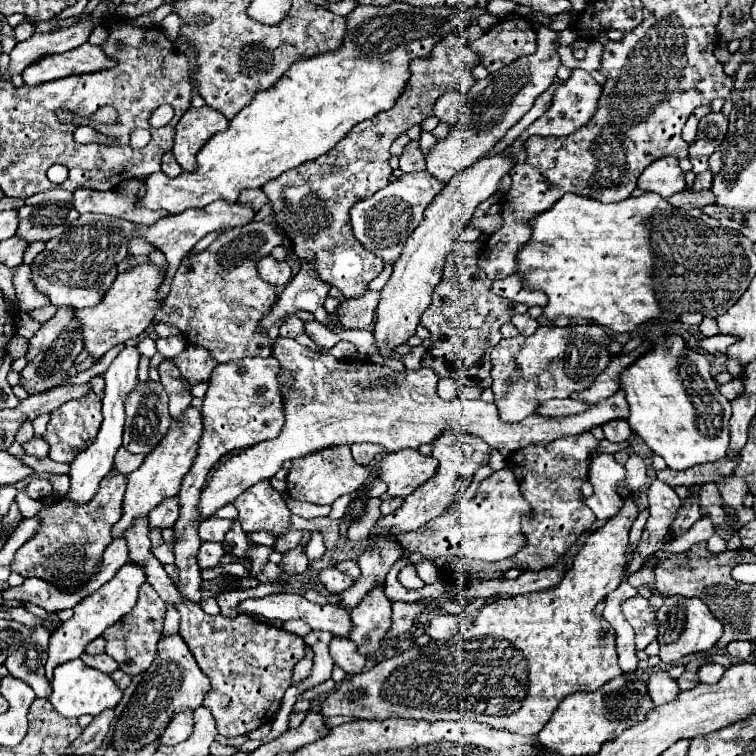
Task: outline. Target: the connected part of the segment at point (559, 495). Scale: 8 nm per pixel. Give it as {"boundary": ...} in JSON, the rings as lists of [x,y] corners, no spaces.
{"boundary":[[[586,432],[554,440],[546,446],[532,444],[506,458],[506,466],[516,474],[522,496],[532,506],[532,518],[524,518],[522,522],[526,546],[514,556],[518,564],[526,566],[528,570],[552,566],[596,520],[594,512],[584,506],[580,492],[582,484],[588,480],[588,464],[596,446],[598,440]]]}

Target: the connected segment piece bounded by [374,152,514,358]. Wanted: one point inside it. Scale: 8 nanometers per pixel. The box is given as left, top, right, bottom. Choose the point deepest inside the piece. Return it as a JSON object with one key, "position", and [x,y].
{"position":[408,293]}

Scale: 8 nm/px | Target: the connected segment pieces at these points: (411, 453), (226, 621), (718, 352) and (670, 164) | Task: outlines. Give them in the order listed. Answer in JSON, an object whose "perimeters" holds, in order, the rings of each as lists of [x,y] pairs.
{"perimeters":[[[[406,448],[392,452],[378,464],[378,476],[388,484],[390,496],[406,498],[418,486],[426,484],[438,468],[438,460],[432,456],[422,456],[418,450]]],[[[138,518],[130,534],[126,534],[126,540],[130,548],[130,562],[146,562],[144,570],[148,576],[148,584],[154,586],[164,602],[174,600],[174,606],[182,616],[180,636],[194,654],[200,670],[212,682],[212,688],[204,696],[202,704],[212,712],[218,732],[222,736],[236,738],[246,736],[252,730],[272,722],[274,714],[280,708],[284,692],[292,684],[292,670],[296,662],[306,656],[302,636],[296,636],[272,624],[262,624],[256,618],[244,614],[238,614],[234,620],[224,616],[210,616],[202,610],[200,604],[186,602],[176,584],[172,584],[164,566],[158,564],[158,560],[150,554],[148,518]]],[[[716,334],[710,338],[702,338],[698,340],[698,348],[712,354],[712,356],[722,356],[726,354],[726,350],[732,346],[732,342],[736,342],[738,338],[734,338],[732,334]]],[[[666,156],[652,162],[638,178],[638,188],[642,188],[644,192],[660,194],[662,198],[670,198],[672,194],[682,192],[686,184],[684,184],[684,172],[680,170],[678,160],[672,156]]]]}

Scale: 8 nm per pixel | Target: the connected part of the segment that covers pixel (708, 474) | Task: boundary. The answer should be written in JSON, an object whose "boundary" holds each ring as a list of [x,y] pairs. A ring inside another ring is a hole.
{"boundary":[[[728,456],[722,458],[720,462],[714,462],[714,464],[702,464],[702,466],[694,466],[692,470],[684,470],[684,472],[676,472],[676,470],[660,470],[656,472],[656,478],[662,480],[664,484],[676,488],[676,486],[702,486],[702,484],[708,484],[708,482],[714,482],[718,484],[722,478],[728,478],[734,474],[738,466],[738,460],[730,460]]]}

